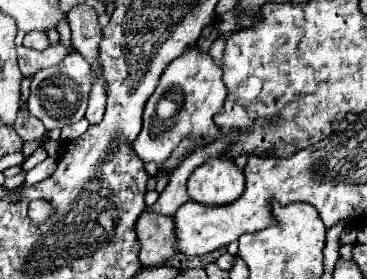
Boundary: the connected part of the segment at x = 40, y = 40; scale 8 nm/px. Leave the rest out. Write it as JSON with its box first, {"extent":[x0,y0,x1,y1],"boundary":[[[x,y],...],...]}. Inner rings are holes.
{"extent":[23,31,49,51],"boundary":[[[31,31],[31,33],[25,35],[23,45],[25,45],[25,47],[31,47],[31,49],[39,49],[39,51],[43,51],[43,49],[49,47],[47,33],[45,33],[45,31]]]}

